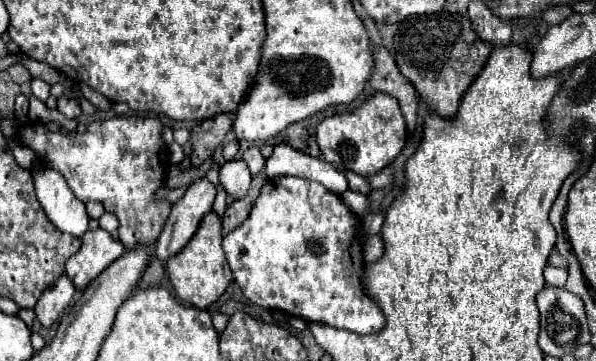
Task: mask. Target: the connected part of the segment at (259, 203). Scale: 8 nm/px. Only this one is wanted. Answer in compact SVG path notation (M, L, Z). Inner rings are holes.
M282 176L264 184L252 206L248 220L224 238L224 252L232 276L244 296L270 310L298 316L306 322L322 322L358 334L372 334L384 326L380 308L366 296L362 288L362 228L356 216L342 204L338 194L328 192L322 184Z

